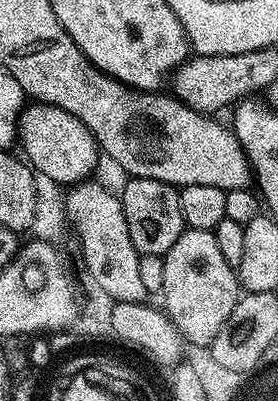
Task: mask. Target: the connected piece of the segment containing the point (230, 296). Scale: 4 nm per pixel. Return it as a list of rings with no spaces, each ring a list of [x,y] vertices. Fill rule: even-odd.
[[[186,228],[163,255],[163,287],[159,294],[165,300],[163,312],[173,320],[182,338],[193,345],[208,347],[227,323],[227,315],[235,311],[239,300],[236,268],[223,259],[212,229],[199,231]]]

